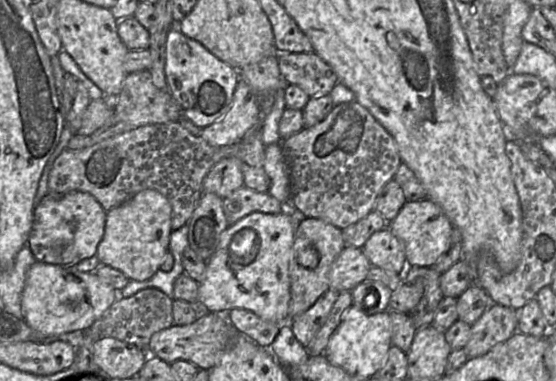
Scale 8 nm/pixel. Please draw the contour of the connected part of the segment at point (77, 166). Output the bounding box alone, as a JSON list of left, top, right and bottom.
[48,122,270,230]

